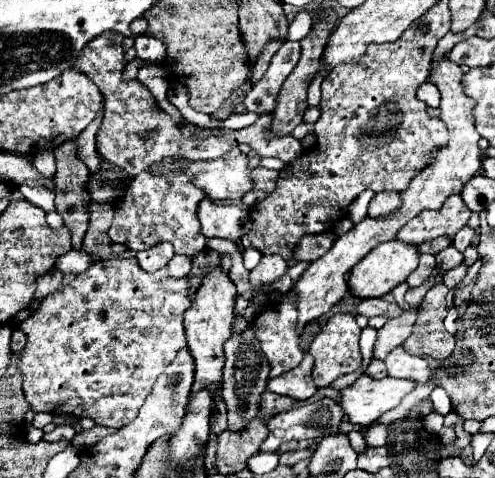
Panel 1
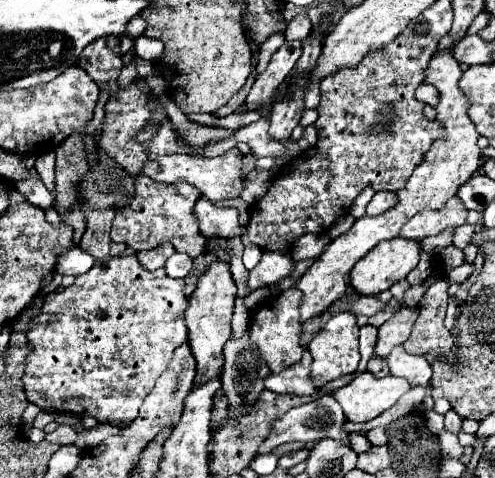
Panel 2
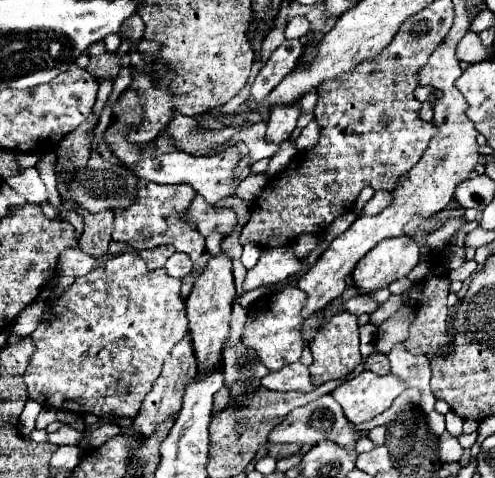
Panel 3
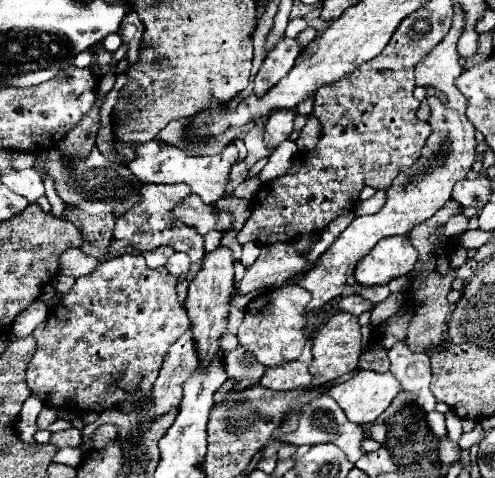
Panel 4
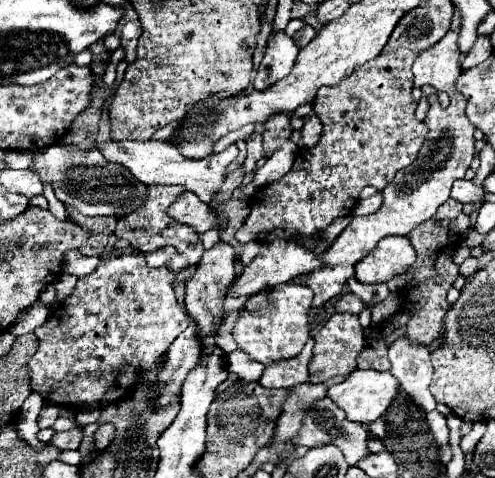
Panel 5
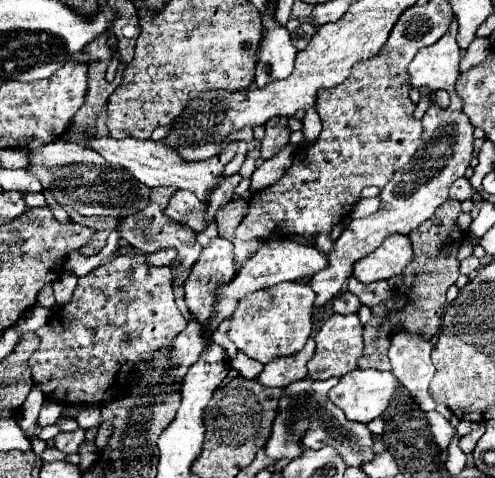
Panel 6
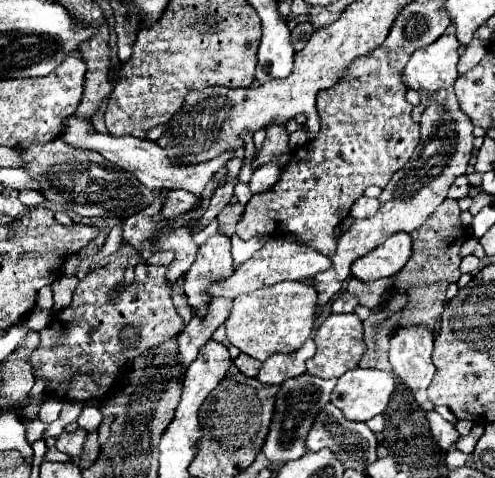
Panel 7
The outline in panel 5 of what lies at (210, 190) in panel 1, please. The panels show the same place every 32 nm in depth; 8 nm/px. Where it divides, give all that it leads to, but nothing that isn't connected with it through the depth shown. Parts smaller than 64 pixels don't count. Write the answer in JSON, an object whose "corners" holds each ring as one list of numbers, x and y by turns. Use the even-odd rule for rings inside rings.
{"corners":[[148,140,148,142,104,142,104,148,100,150,108,162,116,162,126,166,142,184,182,184,190,192,194,192,202,202,210,204,214,196,220,192,224,180,226,180,226,168,232,164,232,160,238,156,236,144,230,144,224,152,206,156,206,158,186,158,180,154,180,150,174,144]]}

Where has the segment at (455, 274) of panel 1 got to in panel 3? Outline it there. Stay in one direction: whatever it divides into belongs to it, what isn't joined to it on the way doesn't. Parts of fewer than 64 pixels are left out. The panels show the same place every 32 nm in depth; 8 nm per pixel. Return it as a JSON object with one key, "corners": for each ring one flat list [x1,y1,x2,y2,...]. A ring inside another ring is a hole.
{"corners":[[472,260,472,262,464,262,460,268,450,270,450,272,448,272,448,278,450,278,450,280,460,280,460,282,464,282,464,280,468,280,468,278,474,274,474,270,476,270,476,262,474,262,474,260]]}

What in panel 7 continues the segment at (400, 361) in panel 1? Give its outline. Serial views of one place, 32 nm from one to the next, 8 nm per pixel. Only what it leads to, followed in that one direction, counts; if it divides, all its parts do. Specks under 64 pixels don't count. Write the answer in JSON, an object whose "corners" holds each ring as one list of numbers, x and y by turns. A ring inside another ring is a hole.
{"corners":[[398,328,390,340,390,364,394,374,412,390,422,410,434,410,426,388,434,376,430,360,434,336,428,328]]}

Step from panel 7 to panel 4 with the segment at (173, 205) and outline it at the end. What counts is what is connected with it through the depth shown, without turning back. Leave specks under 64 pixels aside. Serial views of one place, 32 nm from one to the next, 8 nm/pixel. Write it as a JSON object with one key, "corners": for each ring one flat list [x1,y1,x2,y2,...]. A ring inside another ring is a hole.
{"corners":[[192,194,190,200,184,200,184,204,180,204,180,208,176,208,174,216,178,220,182,220,184,224,196,228,200,234,208,234,210,230,228,232,234,222,234,216,230,212,204,204,200,200,200,196,196,196,196,194]]}

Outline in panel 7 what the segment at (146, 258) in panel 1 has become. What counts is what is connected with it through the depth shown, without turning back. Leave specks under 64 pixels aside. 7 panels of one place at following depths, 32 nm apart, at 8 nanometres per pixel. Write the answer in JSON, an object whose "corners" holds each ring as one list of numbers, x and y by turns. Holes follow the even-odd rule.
{"corners":[[166,250,166,252,156,252,156,254,152,254,146,262,148,262,148,264,154,264,154,266,168,266,172,260,174,260,174,252,172,252,172,250]]}

